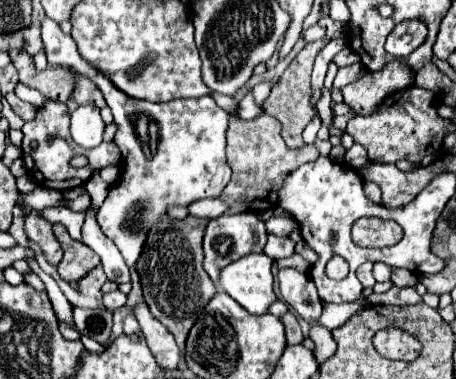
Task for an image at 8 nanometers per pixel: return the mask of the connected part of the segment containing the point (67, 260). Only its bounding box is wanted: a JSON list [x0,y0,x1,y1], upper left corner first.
[54,224,100,282]

